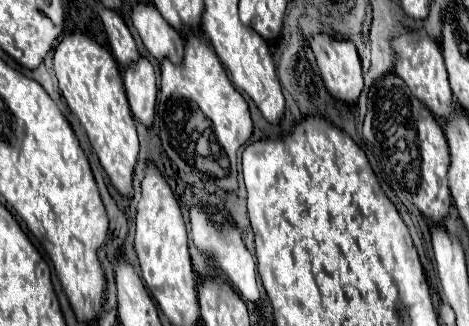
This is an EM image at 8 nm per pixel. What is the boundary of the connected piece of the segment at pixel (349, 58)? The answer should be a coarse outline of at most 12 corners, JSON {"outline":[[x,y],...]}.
{"outline":[[317,34],[311,50],[327,92],[355,102],[363,90],[351,40]]}

